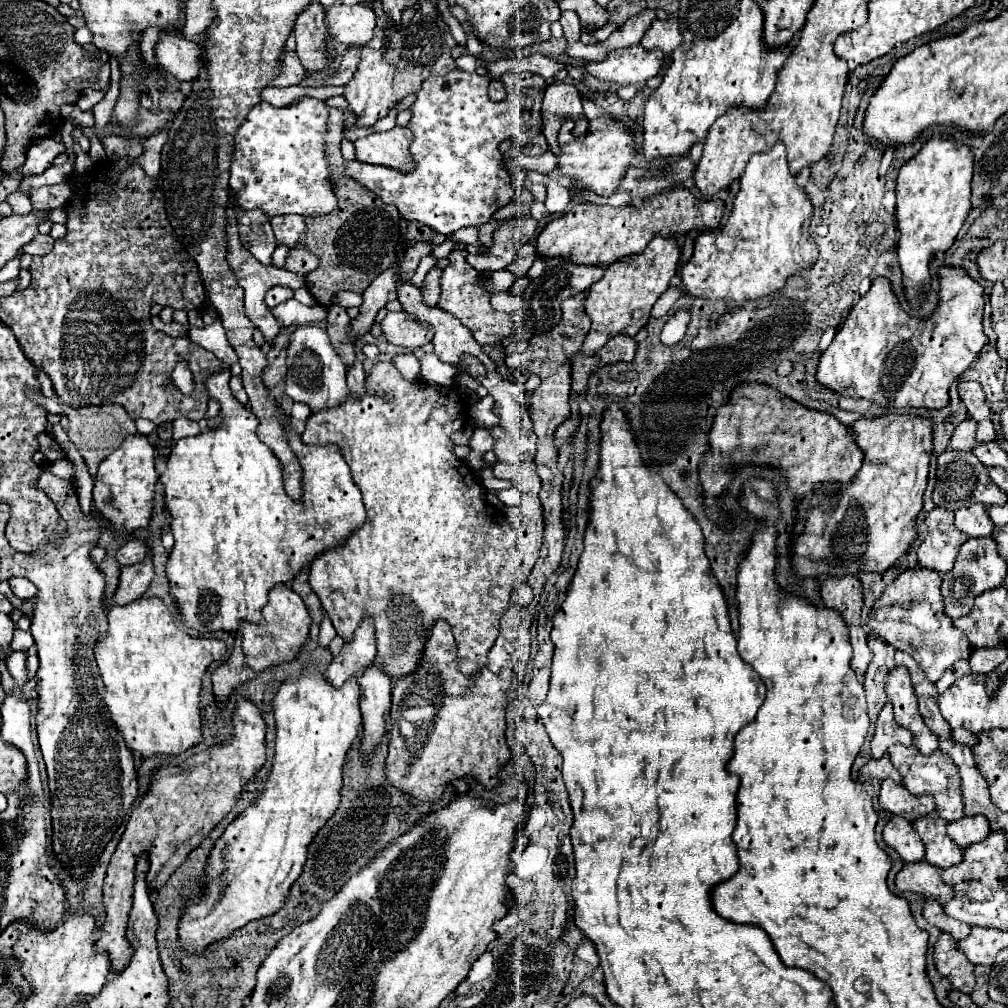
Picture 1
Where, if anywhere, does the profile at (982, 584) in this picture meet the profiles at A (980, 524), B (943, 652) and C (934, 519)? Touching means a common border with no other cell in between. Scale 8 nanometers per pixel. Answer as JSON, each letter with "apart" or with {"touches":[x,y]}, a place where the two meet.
{"A":{"touches":[981,537]},"B":{"touches":[943,599]},"C":{"touches":[956,557]}}

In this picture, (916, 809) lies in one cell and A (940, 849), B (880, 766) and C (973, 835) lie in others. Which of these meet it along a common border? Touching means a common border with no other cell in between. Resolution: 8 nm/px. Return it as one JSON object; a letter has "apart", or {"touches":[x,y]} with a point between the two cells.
{"A":{"touches":[923,815]},"B":{"touches":[892,779]},"C":"apart"}

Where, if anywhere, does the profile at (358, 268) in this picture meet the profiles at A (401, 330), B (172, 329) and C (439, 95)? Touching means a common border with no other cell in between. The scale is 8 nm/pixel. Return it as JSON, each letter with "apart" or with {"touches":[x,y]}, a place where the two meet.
{"A":"apart","B":"apart","C":{"touches":[372,191]}}

